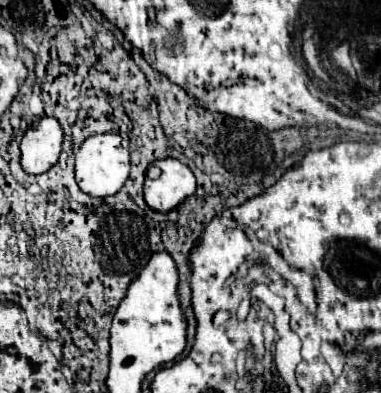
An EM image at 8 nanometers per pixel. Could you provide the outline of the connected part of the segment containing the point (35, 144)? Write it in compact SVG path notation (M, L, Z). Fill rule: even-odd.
M43 117L35 121L21 141L21 165L31 175L41 175L49 171L63 145L63 129L55 117Z

